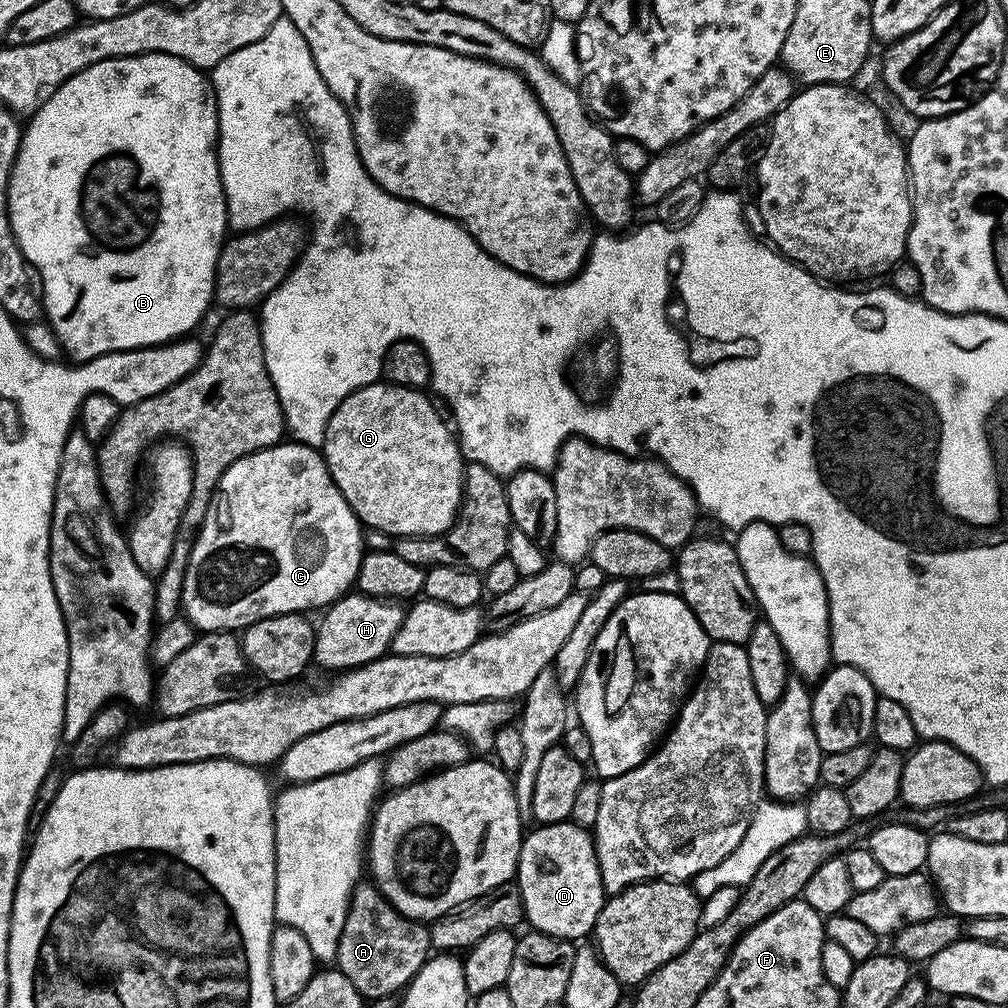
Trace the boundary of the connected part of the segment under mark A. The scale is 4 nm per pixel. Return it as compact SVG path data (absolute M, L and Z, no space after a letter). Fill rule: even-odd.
M357 883L348 903L348 913L346 922L342 926L342 934L338 938L338 954L334 964L342 974L346 974L346 978L350 978L350 982L354 982L354 990L358 990L361 997L373 1001L383 996L396 996L401 990L407 988L408 983L418 974L420 967L430 959L431 948L428 928L421 921L403 916L376 889L375 884Z

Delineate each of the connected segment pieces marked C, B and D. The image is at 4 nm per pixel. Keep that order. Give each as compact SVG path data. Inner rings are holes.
M281 442L273 448L263 448L257 452L252 452L249 456L238 458L222 474L220 487L216 489L204 516L199 531L195 535L195 540L188 552L188 561L184 568L184 577L180 583L180 607L183 619L191 622L197 633L205 632L230 632L249 628L254 622L262 618L271 616L281 616L291 612L307 613L307 608L327 609L336 603L341 596L345 595L355 585L358 566L362 562L366 551L365 529L362 527L360 519L354 514L354 510L342 498L342 490L332 481L332 475L328 472L328 467L323 455L317 449L298 444L295 442Z
M161 52L106 58L66 78L66 82L58 85L41 102L40 107L31 113L29 120L32 121L23 129L20 149L8 183L8 217L22 254L28 259L38 280L40 275L40 280L44 283L42 312L47 323L52 325L56 343L62 349L63 355L65 352L68 355L65 357L83 362L111 352L154 348L195 333L192 331L199 326L200 319L208 312L208 303L213 303L216 267L226 233L229 231L228 204L224 200L224 187L220 181L220 127L216 117L216 94L212 91L211 79L190 62Z
M571 819L557 824L541 824L533 829L520 843L514 877L514 883L520 889L524 920L532 923L529 925L535 931L547 936L583 941L596 925L606 899L593 833L581 824L573 824Z

